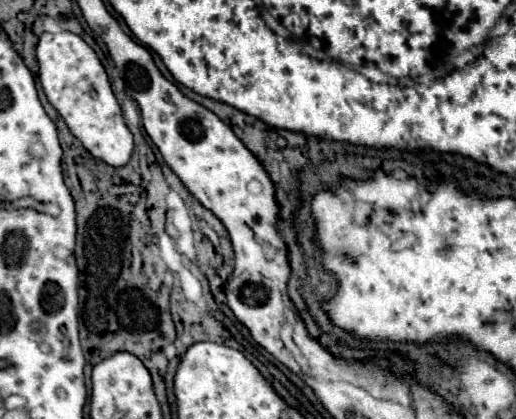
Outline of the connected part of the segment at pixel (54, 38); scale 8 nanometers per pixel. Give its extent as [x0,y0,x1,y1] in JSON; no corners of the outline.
[37,32,134,168]

